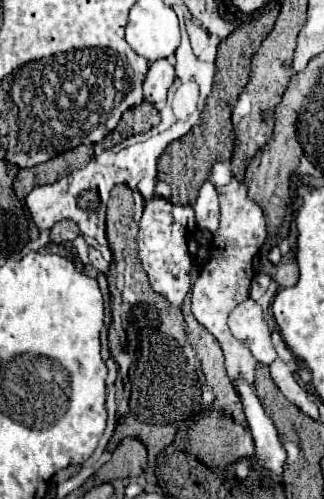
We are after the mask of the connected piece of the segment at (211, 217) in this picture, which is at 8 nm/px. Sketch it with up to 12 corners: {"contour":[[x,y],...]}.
{"contour":[[211,181],[201,185],[193,211],[211,235],[219,227],[219,201]]}

